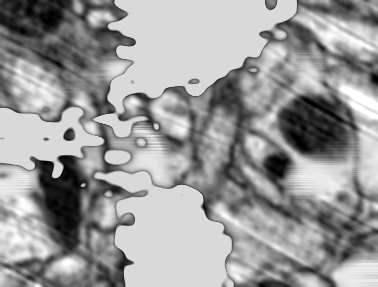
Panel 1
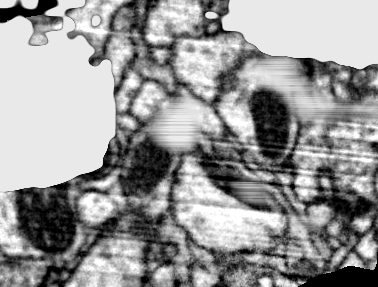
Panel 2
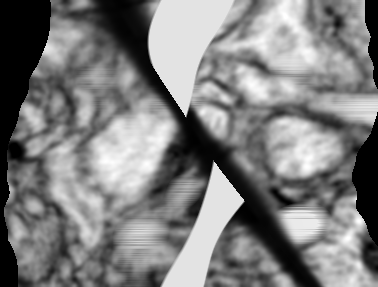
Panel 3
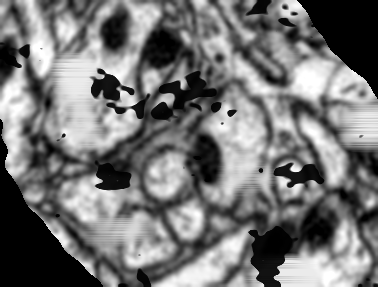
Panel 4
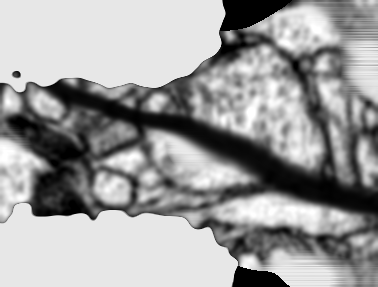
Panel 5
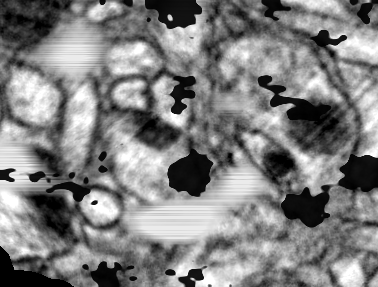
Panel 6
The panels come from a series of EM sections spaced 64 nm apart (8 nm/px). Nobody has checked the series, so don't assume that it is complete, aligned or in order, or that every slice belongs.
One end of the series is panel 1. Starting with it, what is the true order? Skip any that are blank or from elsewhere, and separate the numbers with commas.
1, 6, 4, 5, 3, 2

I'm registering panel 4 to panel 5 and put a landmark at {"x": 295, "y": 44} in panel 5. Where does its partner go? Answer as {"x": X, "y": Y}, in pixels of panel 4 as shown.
{"x": 35, "y": 99}

